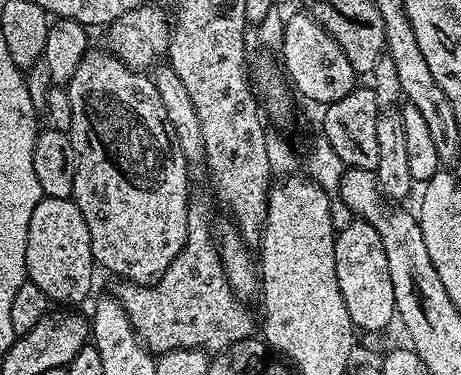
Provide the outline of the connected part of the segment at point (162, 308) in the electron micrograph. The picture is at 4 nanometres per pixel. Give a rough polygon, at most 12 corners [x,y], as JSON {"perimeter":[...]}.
{"perimeter":[[213,229],[154,283],[117,296],[152,354],[222,351],[256,332],[229,287]]}

